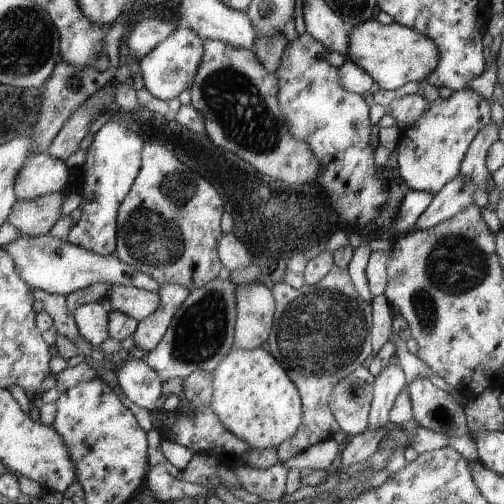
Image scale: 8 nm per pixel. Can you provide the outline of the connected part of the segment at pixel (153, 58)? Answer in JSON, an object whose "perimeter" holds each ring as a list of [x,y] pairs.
{"perimeter":[[[185,25],[178,26],[165,41],[138,60],[143,87],[163,101],[176,99],[181,92],[193,85],[198,65],[201,64],[202,53],[205,52],[204,42],[205,39],[200,38],[192,29]]]}

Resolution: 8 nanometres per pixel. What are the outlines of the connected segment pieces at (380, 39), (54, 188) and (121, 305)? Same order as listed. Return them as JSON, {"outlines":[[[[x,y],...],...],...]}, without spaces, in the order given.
{"outlines":[[[[372,18],[356,25],[349,34],[347,60],[354,61],[365,70],[384,90],[394,90],[407,82],[416,80],[424,84],[426,77],[437,68],[440,51],[433,39],[410,27],[402,26],[394,21],[384,26]]],[[[46,153],[30,155],[17,174],[14,190],[17,200],[30,200],[45,194],[65,192],[72,175],[64,161]]],[[[112,285],[109,288],[108,296],[104,300],[110,301],[114,311],[126,314],[126,316],[138,321],[149,317],[154,310],[159,308],[158,293],[140,290],[136,287]]]]}

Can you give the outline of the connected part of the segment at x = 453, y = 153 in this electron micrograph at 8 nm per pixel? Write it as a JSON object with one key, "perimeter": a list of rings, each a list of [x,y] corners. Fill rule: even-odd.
{"perimeter":[[[454,91],[447,99],[439,97],[430,101],[424,114],[412,126],[401,129],[395,148],[396,160],[400,176],[410,191],[436,194],[458,176],[470,143],[491,122],[490,106],[489,100],[478,91]]]}

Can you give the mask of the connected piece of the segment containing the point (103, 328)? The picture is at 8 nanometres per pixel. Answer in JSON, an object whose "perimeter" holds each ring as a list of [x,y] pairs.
{"perimeter":[[[101,302],[80,305],[71,315],[75,318],[79,335],[94,348],[109,337],[109,312]]]}

